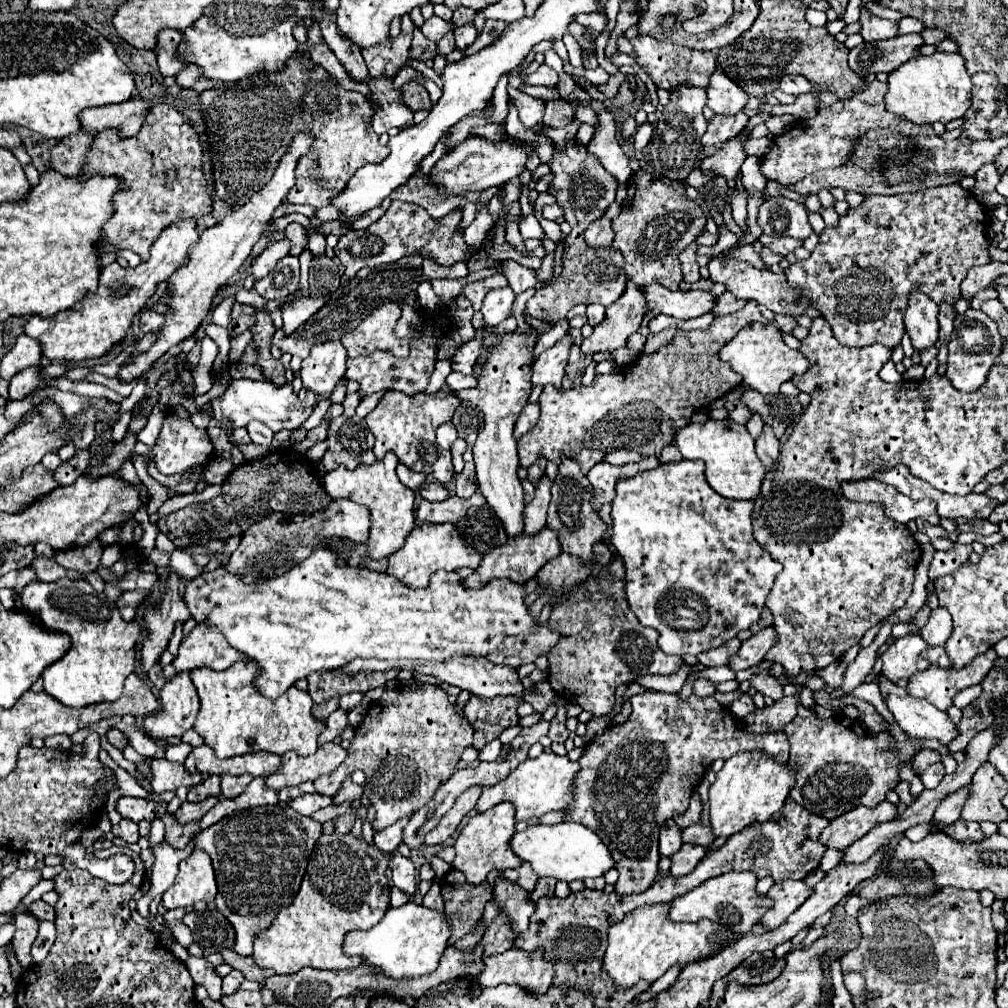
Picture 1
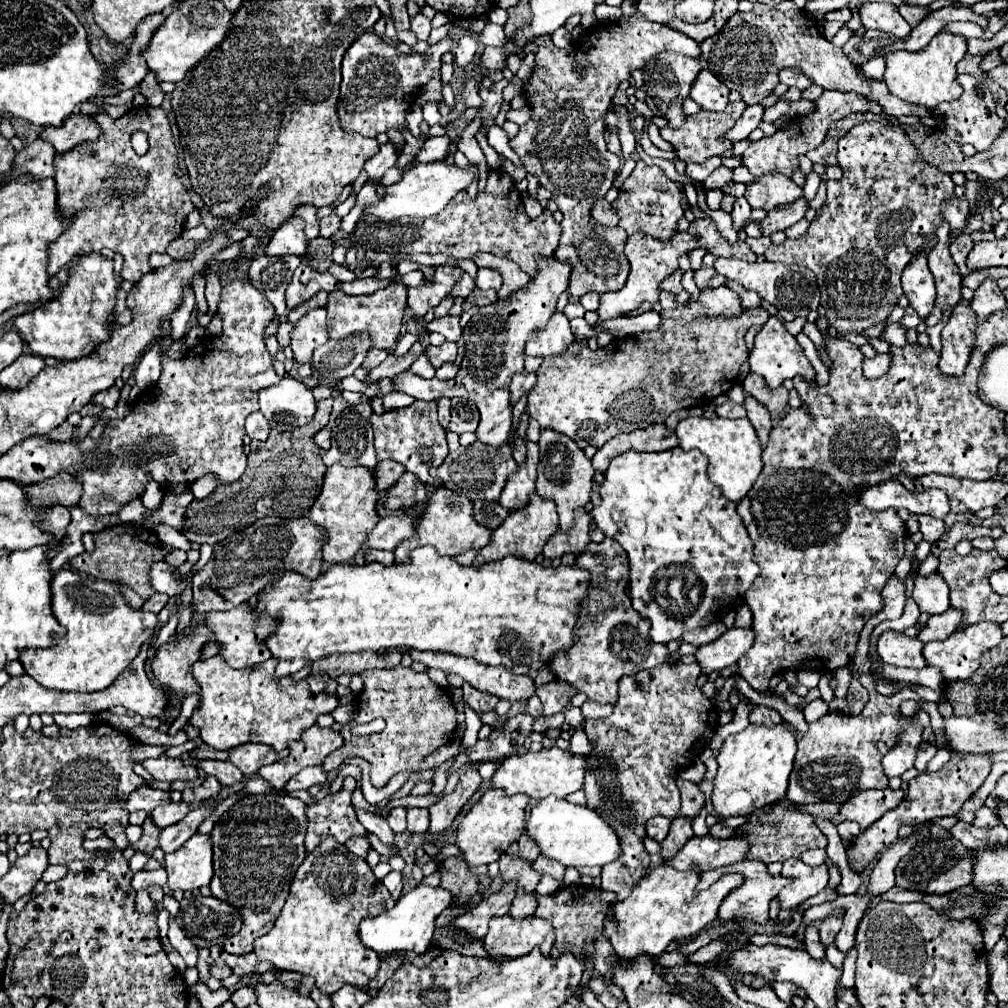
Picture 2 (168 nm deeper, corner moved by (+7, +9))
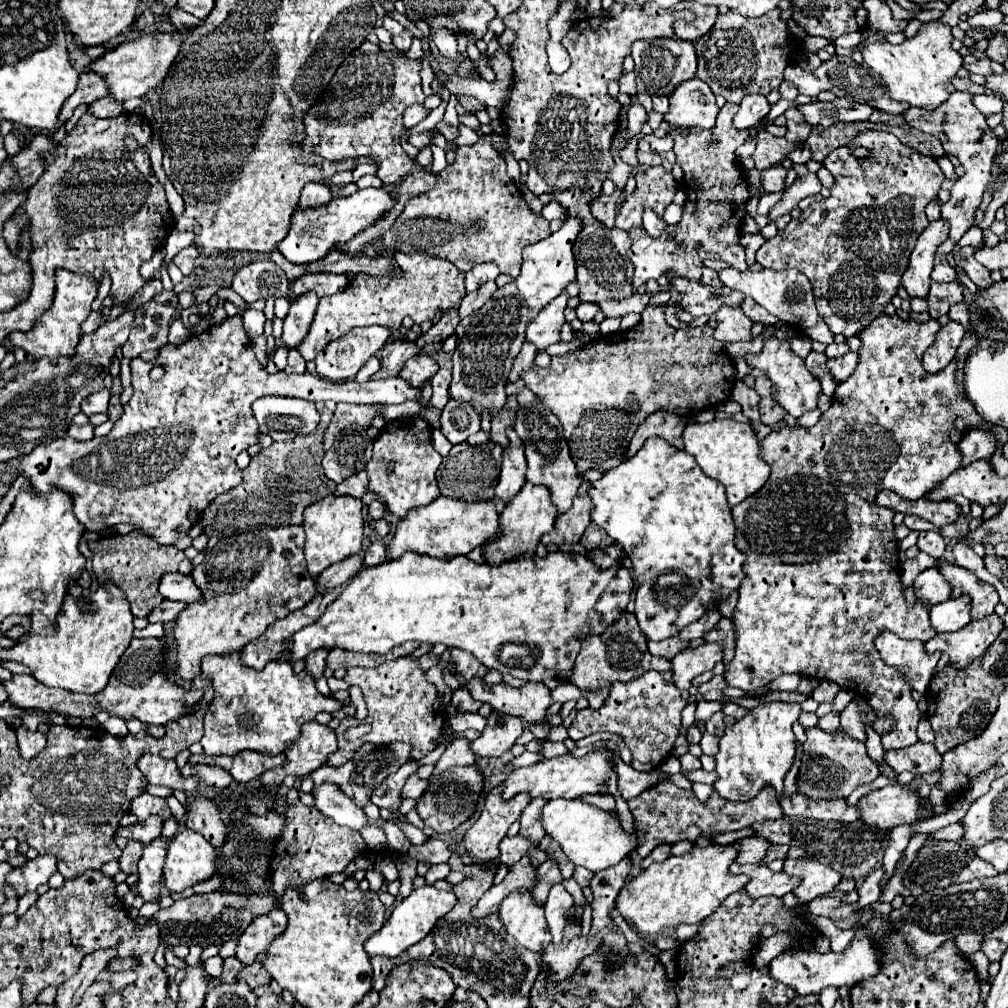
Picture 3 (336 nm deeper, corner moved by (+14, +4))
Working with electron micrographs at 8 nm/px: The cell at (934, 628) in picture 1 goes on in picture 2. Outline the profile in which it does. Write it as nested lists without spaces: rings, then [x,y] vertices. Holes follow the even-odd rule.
[[[932,573],[928,577],[916,575],[916,579],[914,579],[914,601],[918,603],[920,611],[926,611],[930,615],[944,613],[950,607],[948,583],[938,573]]]

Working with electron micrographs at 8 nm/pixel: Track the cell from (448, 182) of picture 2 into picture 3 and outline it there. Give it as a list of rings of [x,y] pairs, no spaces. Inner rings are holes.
[[[383,186],[383,188],[357,190],[347,198],[335,198],[329,206],[317,210],[297,210],[297,214],[293,214],[289,234],[279,242],[277,248],[293,264],[309,264],[321,260],[325,254],[331,252],[333,244],[351,240],[355,234],[373,226],[379,218],[393,212],[397,202],[399,192],[393,190],[393,186]]]

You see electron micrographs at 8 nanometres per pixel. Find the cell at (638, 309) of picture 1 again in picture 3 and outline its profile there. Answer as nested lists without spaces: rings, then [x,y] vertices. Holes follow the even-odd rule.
[[[725,102],[711,130],[701,130],[697,126],[693,126],[689,134],[681,134],[679,128],[669,130],[675,142],[673,152],[677,156],[677,164],[685,172],[683,180],[689,198],[685,202],[681,222],[675,226],[667,226],[667,230],[659,238],[651,238],[641,226],[629,230],[633,244],[627,256],[635,266],[635,274],[633,274],[635,292],[649,278],[659,278],[669,270],[681,278],[699,280],[705,258],[723,260],[737,270],[749,268],[745,264],[745,252],[739,246],[739,236],[741,236],[739,230],[747,214],[745,204],[749,200],[749,190],[745,190],[745,180],[735,160],[735,150],[747,140],[749,132],[737,130],[733,126],[733,116],[737,114],[737,110],[739,104]]]

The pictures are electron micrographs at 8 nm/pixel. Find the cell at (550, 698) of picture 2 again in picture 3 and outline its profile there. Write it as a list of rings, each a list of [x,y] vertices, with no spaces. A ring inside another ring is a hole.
[[[565,682],[565,684],[561,684],[561,686],[557,686],[553,692],[551,692],[551,698],[555,700],[555,702],[567,702],[567,700],[577,700],[581,696],[581,692],[579,692],[579,688],[575,686],[575,684],[571,684],[571,682]]]

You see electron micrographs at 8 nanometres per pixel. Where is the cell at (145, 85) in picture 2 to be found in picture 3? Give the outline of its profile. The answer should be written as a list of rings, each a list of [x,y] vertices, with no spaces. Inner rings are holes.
[[[107,96],[107,98],[93,102],[89,106],[89,112],[97,118],[111,118],[111,116],[117,116],[119,112],[125,112],[125,110],[123,110],[123,102],[115,100],[113,96]]]

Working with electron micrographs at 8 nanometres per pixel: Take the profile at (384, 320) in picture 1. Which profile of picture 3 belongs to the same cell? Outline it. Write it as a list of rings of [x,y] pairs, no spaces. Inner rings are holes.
[[[395,252],[399,268],[403,270],[401,278],[351,278],[349,286],[335,296],[325,296],[319,300],[317,314],[313,318],[311,330],[297,348],[305,360],[313,360],[317,352],[321,352],[329,342],[337,340],[341,334],[347,334],[355,326],[383,326],[389,328],[391,334],[397,334],[405,316],[411,316],[415,324],[423,324],[425,320],[433,322],[437,310],[445,314],[449,308],[461,302],[465,296],[465,274],[453,266],[449,260],[433,258],[427,254],[403,254]]]

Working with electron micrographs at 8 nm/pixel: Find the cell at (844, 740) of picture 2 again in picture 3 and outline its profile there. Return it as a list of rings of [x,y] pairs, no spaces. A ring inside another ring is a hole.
[[[819,726],[807,728],[805,734],[807,740],[803,744],[803,752],[807,752],[809,756],[803,760],[803,766],[799,770],[799,778],[797,778],[799,794],[805,794],[807,798],[813,800],[837,800],[837,798],[847,798],[855,788],[863,784],[871,784],[879,778],[879,768],[867,756],[865,742],[855,740],[841,726],[833,734],[821,730]]]

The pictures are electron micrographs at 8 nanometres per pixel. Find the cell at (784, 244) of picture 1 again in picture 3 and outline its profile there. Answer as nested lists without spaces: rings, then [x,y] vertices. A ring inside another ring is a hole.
[[[805,174],[801,178],[797,178],[787,190],[785,194],[781,196],[781,200],[769,210],[769,222],[775,222],[779,216],[785,216],[789,214],[793,208],[797,208],[797,204],[811,196],[811,194],[817,194],[821,190],[821,182],[817,178],[817,174]]]

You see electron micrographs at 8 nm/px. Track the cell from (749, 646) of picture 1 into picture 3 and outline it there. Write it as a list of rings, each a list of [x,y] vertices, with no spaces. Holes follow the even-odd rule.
[[[705,642],[697,648],[685,648],[671,660],[677,688],[681,690],[691,688],[691,680],[695,676],[713,670],[715,664],[721,660],[723,660],[723,646],[717,642]]]

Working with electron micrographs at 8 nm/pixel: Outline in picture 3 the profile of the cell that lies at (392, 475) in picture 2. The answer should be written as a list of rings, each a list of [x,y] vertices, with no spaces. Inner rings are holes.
[[[359,472],[359,474],[355,474],[353,478],[347,478],[345,482],[337,484],[335,494],[351,494],[351,496],[363,498],[365,494],[369,494],[367,484],[369,484],[369,476],[367,476],[367,472]]]

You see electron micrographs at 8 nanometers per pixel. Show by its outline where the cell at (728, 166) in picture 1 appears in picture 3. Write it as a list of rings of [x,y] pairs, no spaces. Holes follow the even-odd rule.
[[[749,96],[743,98],[739,104],[739,112],[733,118],[733,126],[739,130],[747,130],[753,124],[757,124],[759,120],[763,120],[767,116],[767,112],[771,110],[771,106],[767,104],[765,96]]]

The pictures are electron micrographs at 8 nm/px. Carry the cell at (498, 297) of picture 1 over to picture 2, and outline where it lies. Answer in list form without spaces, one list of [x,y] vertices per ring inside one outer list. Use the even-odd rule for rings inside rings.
[[[480,267],[476,275],[476,287],[478,289],[500,289],[502,287],[502,275],[496,269]]]

